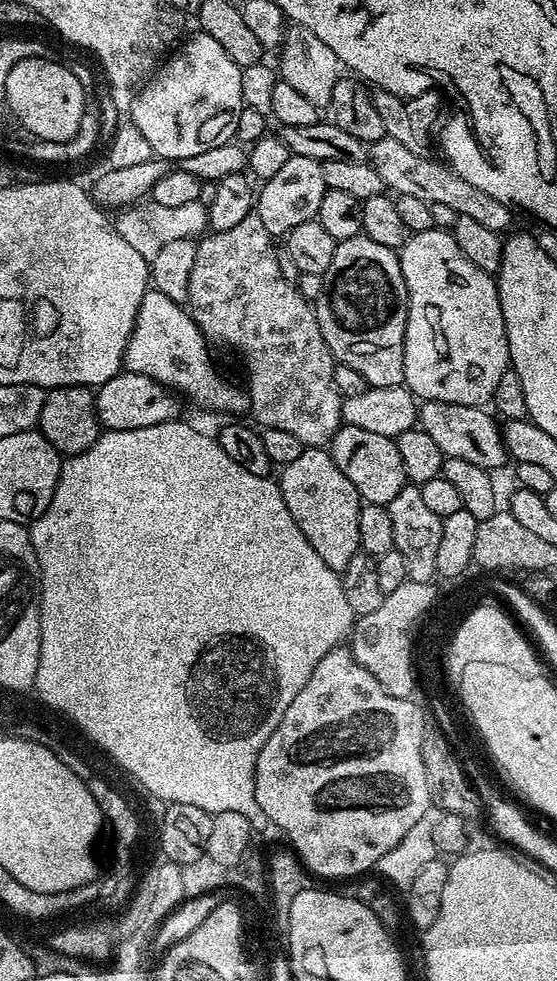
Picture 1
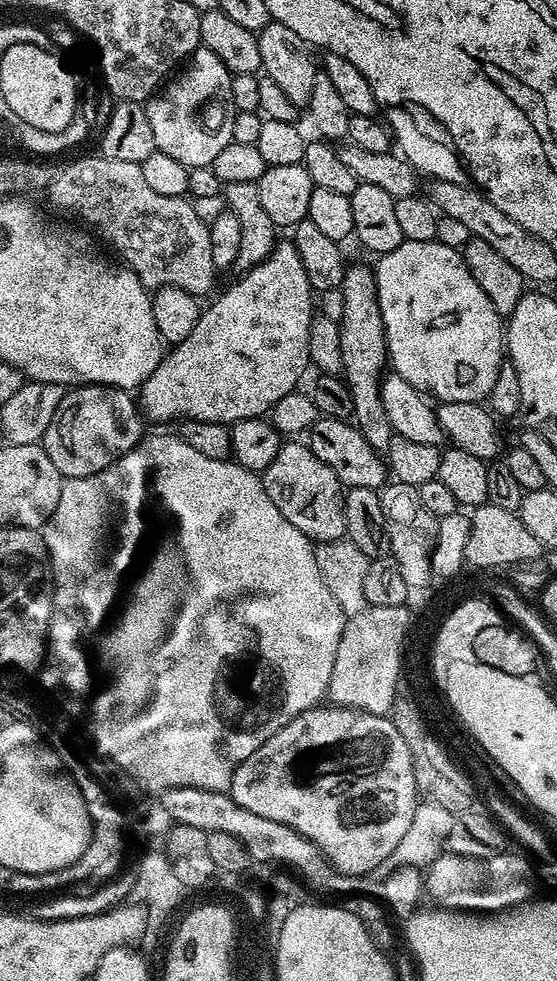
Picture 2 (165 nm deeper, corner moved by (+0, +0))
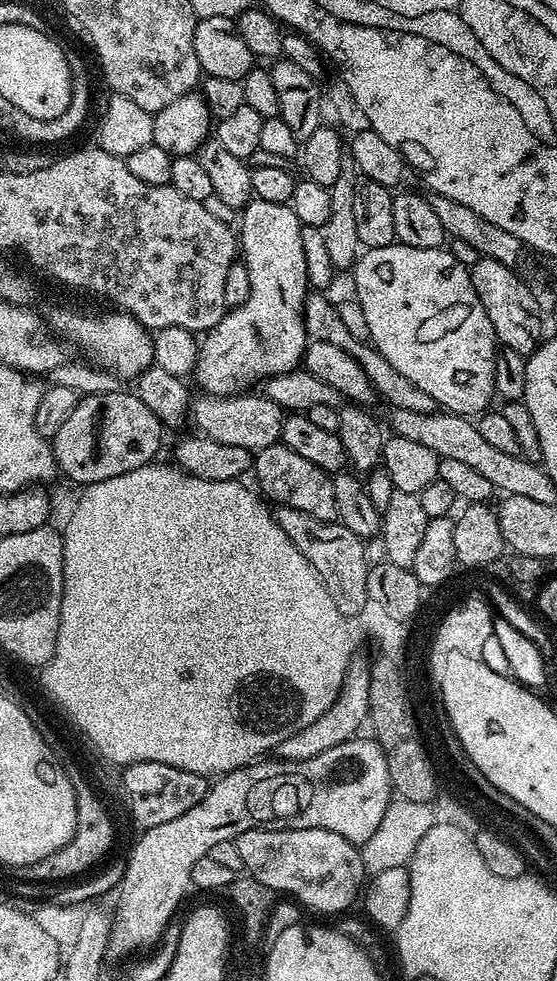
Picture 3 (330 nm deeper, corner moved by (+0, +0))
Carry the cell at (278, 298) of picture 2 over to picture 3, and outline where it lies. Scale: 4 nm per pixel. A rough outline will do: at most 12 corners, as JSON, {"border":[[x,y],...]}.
{"border":[[291,203],[239,213],[250,294],[199,341],[194,380],[244,394],[303,361],[310,289]]}

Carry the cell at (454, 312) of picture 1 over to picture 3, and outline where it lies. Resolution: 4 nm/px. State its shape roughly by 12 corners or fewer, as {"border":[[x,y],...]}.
{"border":[[451,250],[357,259],[370,340],[441,409],[494,396],[494,326]]}

